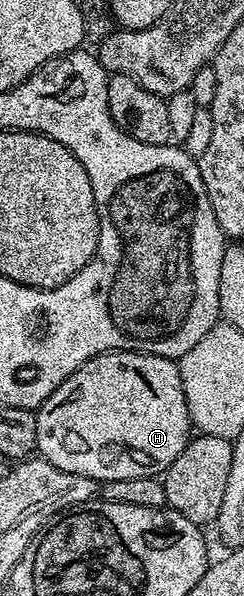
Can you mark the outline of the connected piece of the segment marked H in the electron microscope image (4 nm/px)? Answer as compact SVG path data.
M114 351L112 353L100 353L93 357L83 367L79 367L69 376L46 401L35 410L37 415L37 447L36 452L44 457L47 463L59 467L59 471L71 471L75 475L89 477L92 481L104 483L115 479L139 479L140 477L156 477L164 474L166 469L179 459L183 447L191 439L191 424L188 415L187 399L184 397L183 383L180 381L178 362L168 357L160 357L154 353L130 353L128 351Z

